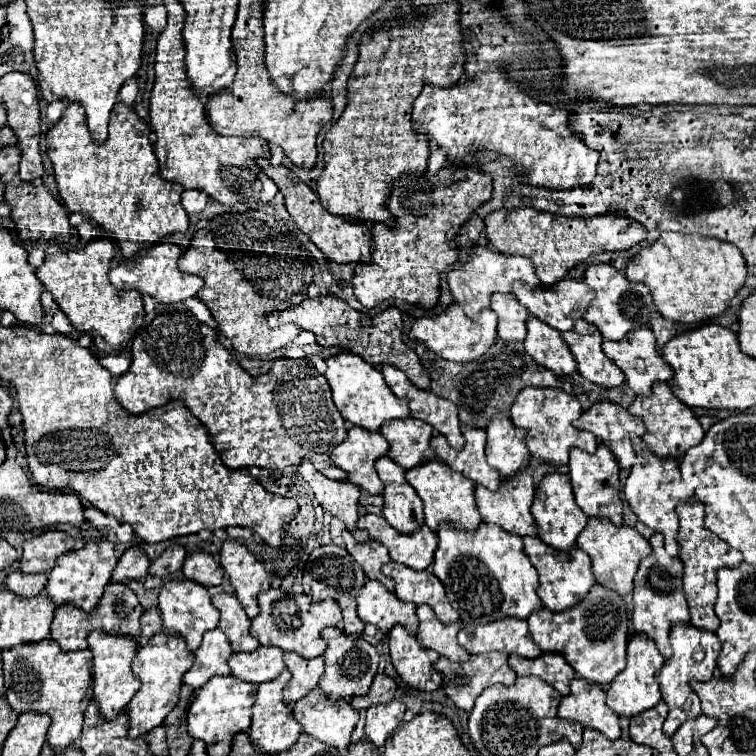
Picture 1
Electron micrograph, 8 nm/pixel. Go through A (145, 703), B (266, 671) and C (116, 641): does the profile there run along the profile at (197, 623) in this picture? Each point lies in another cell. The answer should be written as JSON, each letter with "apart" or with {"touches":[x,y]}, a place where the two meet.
{"A":{"touches":[181,637]},"B":"apart","C":"apart"}

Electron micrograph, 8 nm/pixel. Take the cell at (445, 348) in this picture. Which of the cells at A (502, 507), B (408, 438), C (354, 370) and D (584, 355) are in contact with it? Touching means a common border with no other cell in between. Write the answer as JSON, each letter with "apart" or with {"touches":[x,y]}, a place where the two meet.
{"A":"apart","B":"apart","C":"apart","D":"apart"}

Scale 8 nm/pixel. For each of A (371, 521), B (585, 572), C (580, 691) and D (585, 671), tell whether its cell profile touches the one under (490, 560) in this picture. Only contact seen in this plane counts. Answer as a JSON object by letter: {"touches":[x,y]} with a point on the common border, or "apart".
{"A":{"touches":[435,550]},"B":{"touches":[536,571]},"C":"apart","D":{"touches":[534,610]}}

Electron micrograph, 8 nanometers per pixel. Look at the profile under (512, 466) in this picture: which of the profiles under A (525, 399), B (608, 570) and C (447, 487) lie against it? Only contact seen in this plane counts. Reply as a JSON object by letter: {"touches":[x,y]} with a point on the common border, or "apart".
{"A":{"touches":[524,435]},"B":"apart","C":"apart"}

